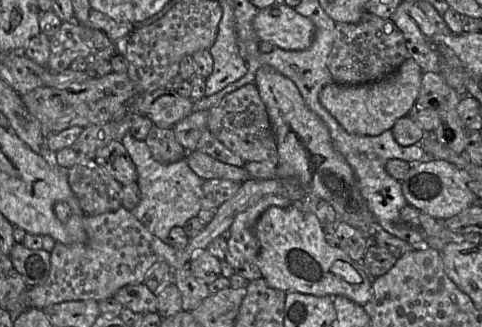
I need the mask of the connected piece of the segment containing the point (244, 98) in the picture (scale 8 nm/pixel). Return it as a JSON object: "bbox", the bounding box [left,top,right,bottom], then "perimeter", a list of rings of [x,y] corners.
{"bbox":[207,83,279,165],"perimeter":[[[254,83],[227,94],[208,113],[207,129],[230,151],[245,162],[268,161],[277,165],[279,156],[275,135],[266,107]]]}

